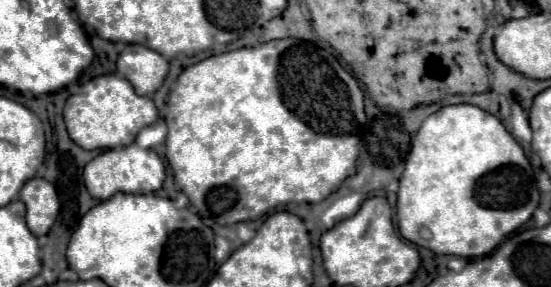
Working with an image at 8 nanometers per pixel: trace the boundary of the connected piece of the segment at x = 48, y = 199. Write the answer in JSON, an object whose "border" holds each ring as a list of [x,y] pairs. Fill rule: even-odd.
{"border":[[[34,177],[20,189],[20,199],[26,205],[28,229],[36,237],[46,235],[60,209],[56,187],[42,177]]]}

